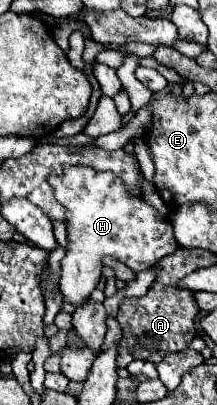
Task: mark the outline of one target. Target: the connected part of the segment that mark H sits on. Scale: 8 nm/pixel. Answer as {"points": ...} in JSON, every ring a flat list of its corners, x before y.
{"points":[[67,166,63,176,49,176,49,184,55,190,55,198,67,208,67,252,65,258,61,260,61,294,67,304,79,308,91,292,99,284,101,276,101,258,105,254,117,258,119,262,127,264,131,270,147,270,155,266,161,258,173,254,179,244,175,240,171,222,161,218,153,206,149,206,143,198,133,198,127,196,123,182,113,174,113,172,97,172,87,166]]}

